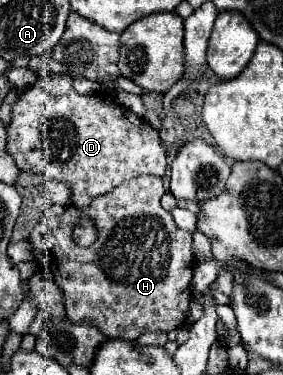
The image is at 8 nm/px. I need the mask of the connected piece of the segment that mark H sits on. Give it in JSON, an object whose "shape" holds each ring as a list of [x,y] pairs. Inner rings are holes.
{"shape":[[[136,177],[114,187],[106,195],[98,195],[98,199],[90,201],[86,211],[78,211],[74,205],[70,205],[60,217],[42,217],[34,227],[30,243],[38,245],[46,257],[54,259],[54,283],[64,293],[64,305],[70,321],[94,321],[106,337],[120,337],[130,341],[136,341],[142,333],[148,331],[174,331],[186,321],[188,305],[192,299],[190,281],[194,273],[192,233],[176,227],[172,215],[160,205],[162,195],[162,177]],[[80,215],[88,215],[98,231],[98,237],[90,247],[80,247],[72,239],[72,229],[76,227]]]}

